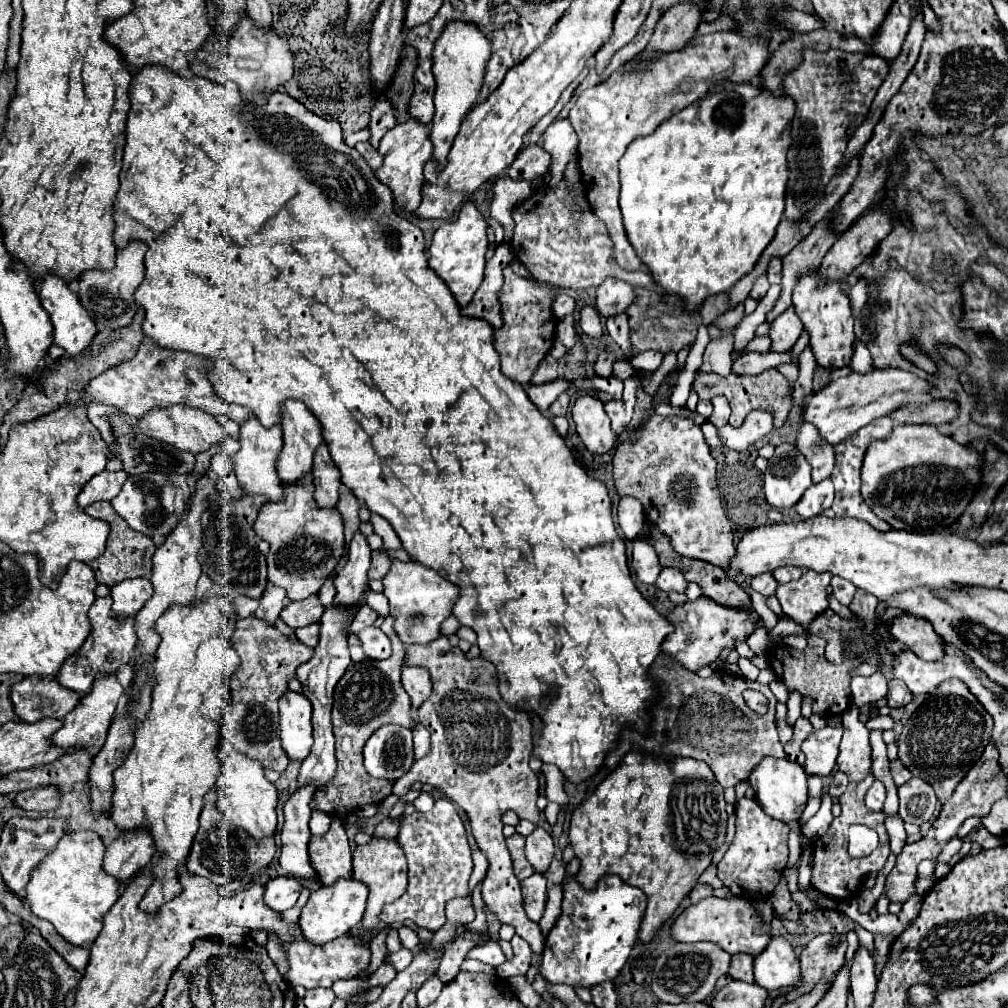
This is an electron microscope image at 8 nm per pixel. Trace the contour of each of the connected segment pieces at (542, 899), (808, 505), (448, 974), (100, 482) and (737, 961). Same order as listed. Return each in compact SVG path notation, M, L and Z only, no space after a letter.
M532 874L530 878L522 880L520 890L522 890L522 898L524 898L526 916L532 922L538 922L546 908L546 878L540 874Z
M822 480L820 484L812 484L810 490L806 490L806 494L802 496L802 502L798 502L798 506L794 508L802 518L814 518L822 514L826 508L830 508L832 500L834 500L834 486L830 480Z
M470 932L470 934L460 934L448 948L446 948L446 954L442 956L442 964L436 972L436 976L442 980L442 982L452 982L454 976L460 972L460 964L464 962L466 954L470 948L474 948L480 940L480 934L478 932Z
M104 470L104 472L96 474L94 478L90 478L86 482L82 492L78 494L78 498L76 498L78 506L86 508L86 506L90 506L94 502L102 502L102 500L108 502L108 500L112 500L120 492L120 488L126 482L126 478L128 478L128 474L122 472L122 470L120 472L106 472Z
M734 954L728 974L730 974L734 980L754 982L754 958L750 958L748 954Z

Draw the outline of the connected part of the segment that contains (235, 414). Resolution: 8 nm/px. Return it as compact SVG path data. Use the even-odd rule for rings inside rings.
M144 338L132 360L98 374L94 380L90 380L84 392L98 398L98 402L116 406L136 418L142 418L154 408L186 404L186 406L194 406L212 416L224 414L236 424L242 424L252 412L248 412L244 406L226 404L222 402L222 398L218 398L218 394L214 394L206 378L208 364L210 362L206 362L206 358L198 358L194 354L176 352L176 350L162 350L160 346L152 342L152 338Z

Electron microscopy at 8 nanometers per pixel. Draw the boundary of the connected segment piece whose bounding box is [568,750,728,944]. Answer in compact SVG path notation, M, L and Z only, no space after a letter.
M634 750L624 756L622 764L604 782L600 782L598 788L588 794L588 798L572 814L568 840L574 848L574 856L580 860L576 880L586 890L594 890L604 876L616 874L626 884L640 888L646 894L648 904L638 938L640 942L648 944L662 924L674 914L684 896L696 886L700 874L710 866L712 854L724 844L726 820L724 788L714 782L714 776L704 762L674 758L658 764L658 760L652 760L652 756L642 756Z

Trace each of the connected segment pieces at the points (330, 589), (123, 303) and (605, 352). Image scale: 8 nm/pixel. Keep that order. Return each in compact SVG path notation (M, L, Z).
M334 574L326 580L326 584L322 586L322 590L318 592L318 598L320 598L320 602L328 608L328 604L332 604L332 600L334 600L334 592L336 592L336 588L334 588Z
M130 242L128 248L116 254L116 266L114 270L110 270L110 274L98 274L98 270L90 270L82 274L82 278L78 280L76 294L80 298L80 304L88 310L90 318L96 322L98 330L106 330L106 328L118 330L132 322L138 310L132 294L144 280L144 252L146 246L142 246L142 242Z
M602 346L602 352L596 358L594 372L596 372L596 376L602 376L602 378L612 376L612 356L610 356L610 350L606 346Z

